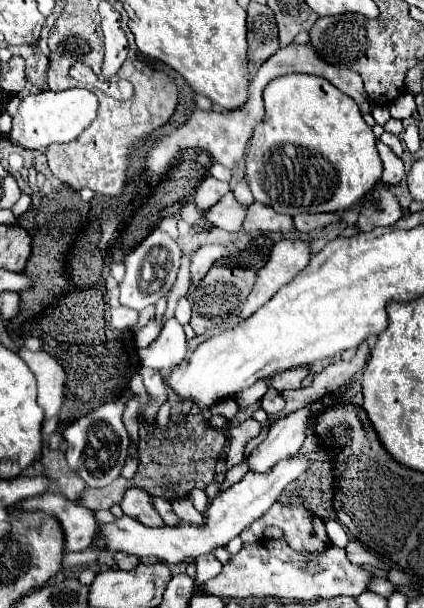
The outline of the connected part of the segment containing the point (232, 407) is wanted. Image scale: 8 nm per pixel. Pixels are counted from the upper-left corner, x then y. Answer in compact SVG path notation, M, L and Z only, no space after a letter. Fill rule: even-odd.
M230 399L230 401L226 401L226 403L220 403L220 407L216 407L214 411L212 411L214 415L220 415L220 417L224 417L224 419L232 419L232 417L236 417L236 413L238 413L238 405Z

